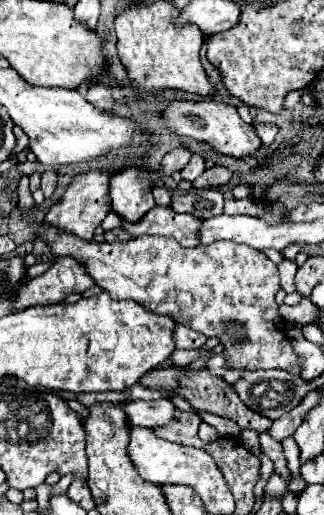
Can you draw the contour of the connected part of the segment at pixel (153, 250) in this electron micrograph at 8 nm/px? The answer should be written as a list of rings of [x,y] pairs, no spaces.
[[[44,220],[28,222],[28,224],[34,230],[34,236],[44,240],[52,248],[54,256],[58,258],[74,256],[94,278],[94,282],[102,290],[106,290],[114,300],[126,300],[126,298],[134,300],[156,314],[164,314],[178,324],[202,332],[206,338],[218,338],[220,342],[224,342],[224,354],[230,370],[280,368],[294,376],[300,376],[302,372],[300,358],[284,334],[286,324],[278,314],[278,304],[274,302],[274,296],[280,290],[278,268],[264,252],[228,240],[220,240],[208,246],[182,248],[176,240],[170,240],[166,236],[140,236],[128,242],[96,244],[96,242],[86,242],[60,228],[54,228]]]

